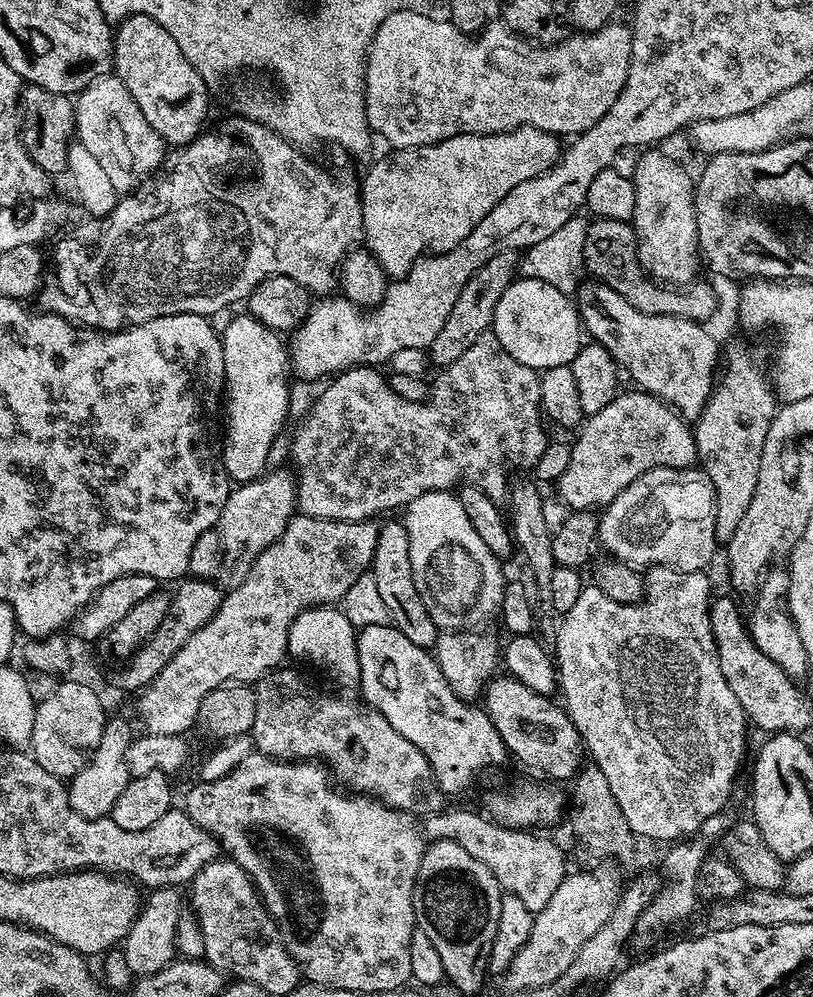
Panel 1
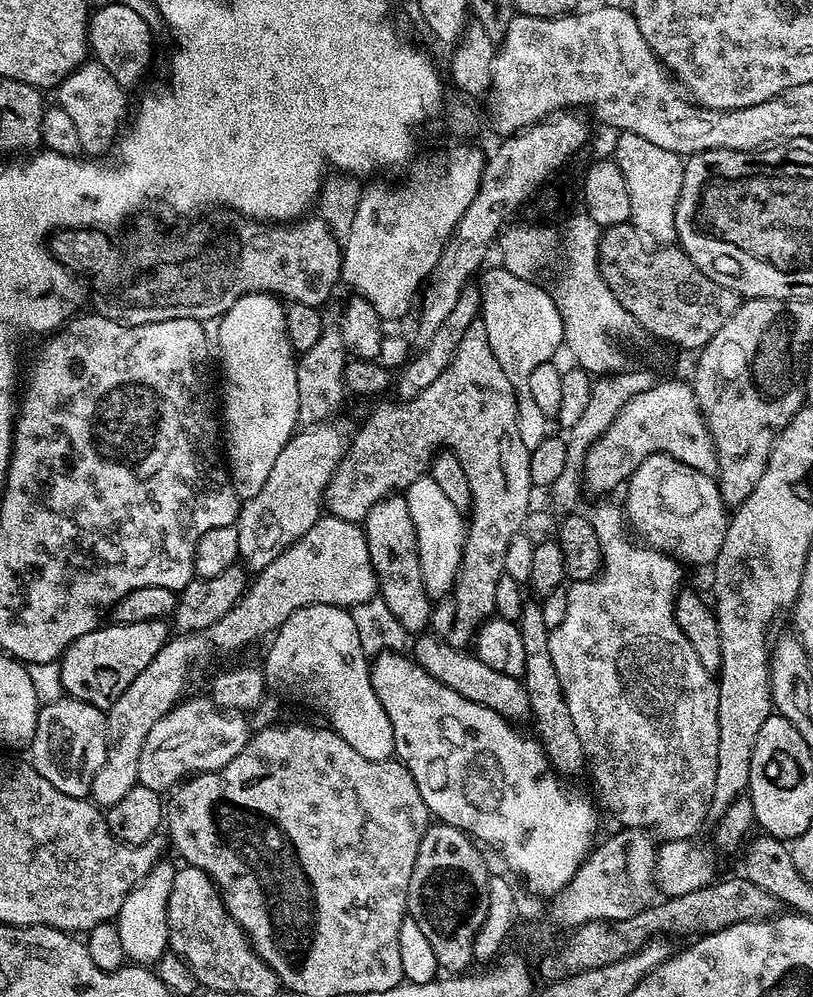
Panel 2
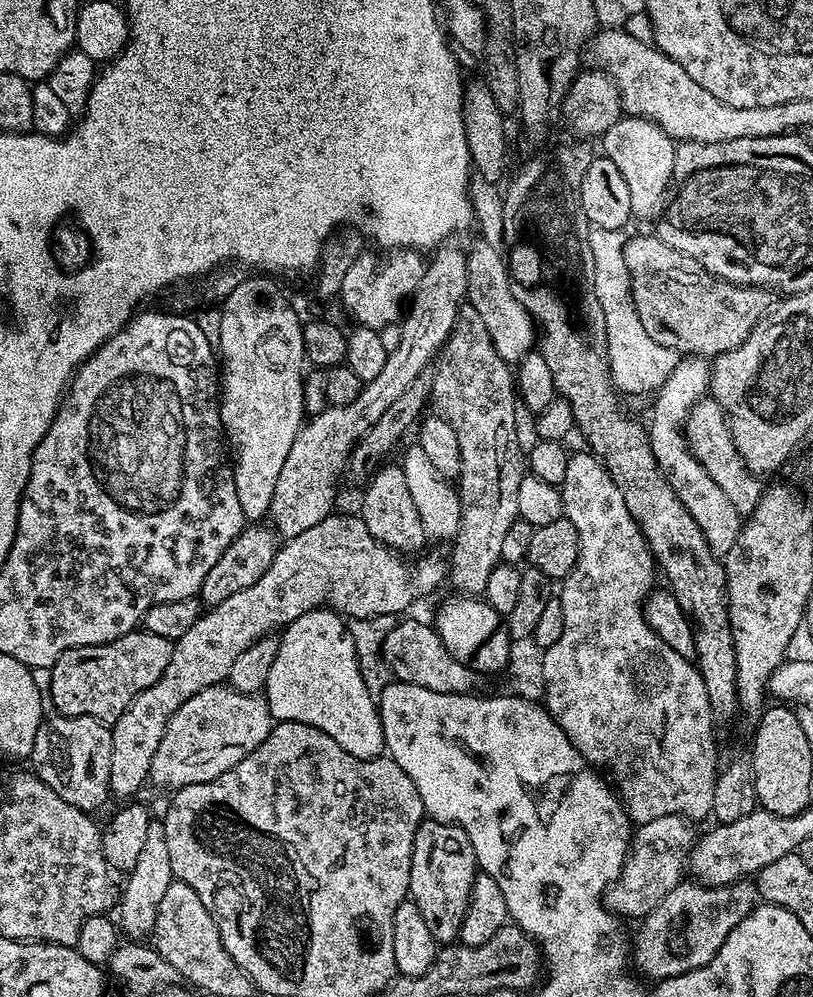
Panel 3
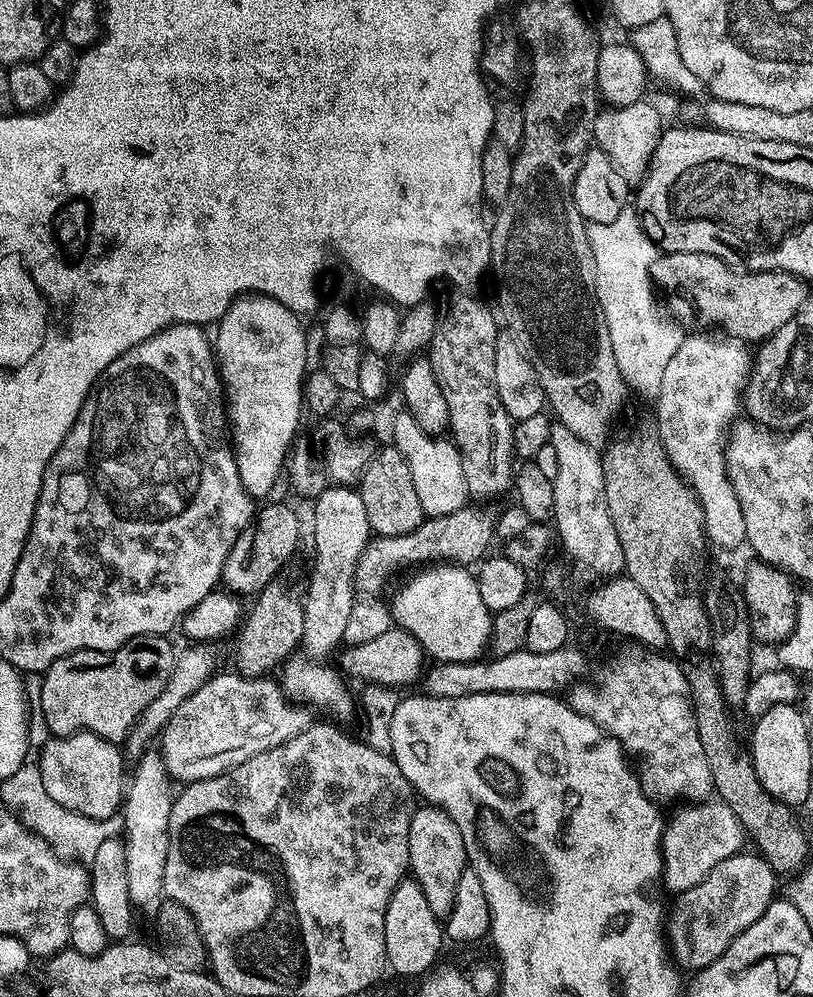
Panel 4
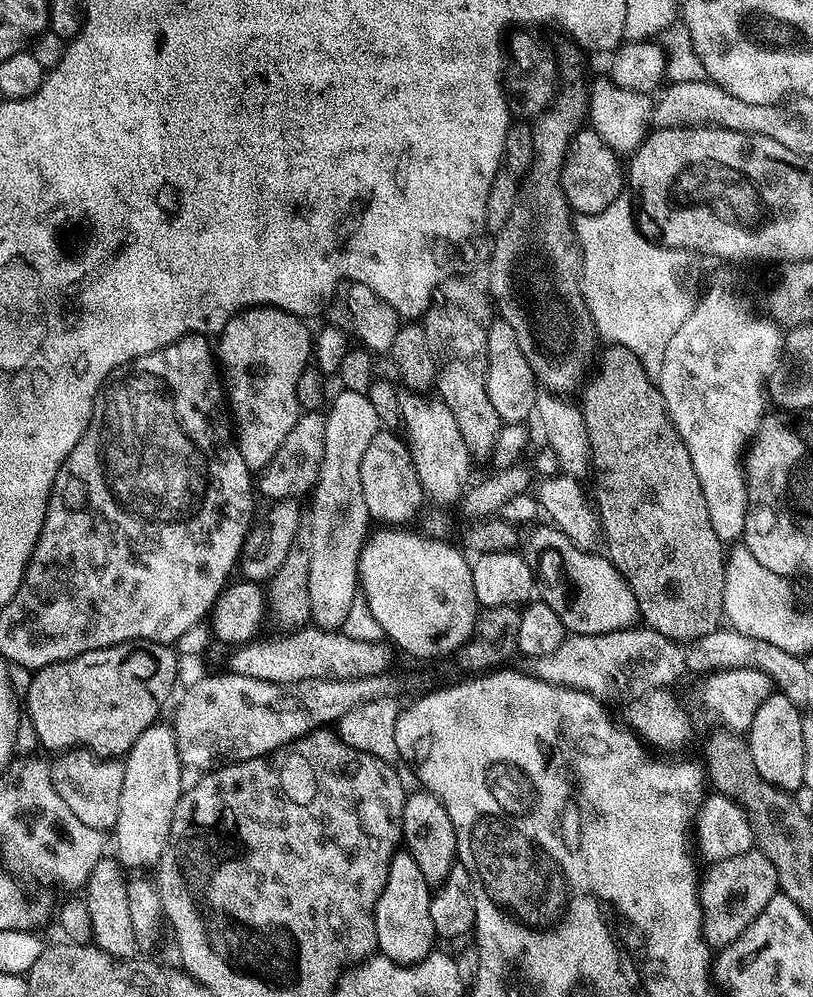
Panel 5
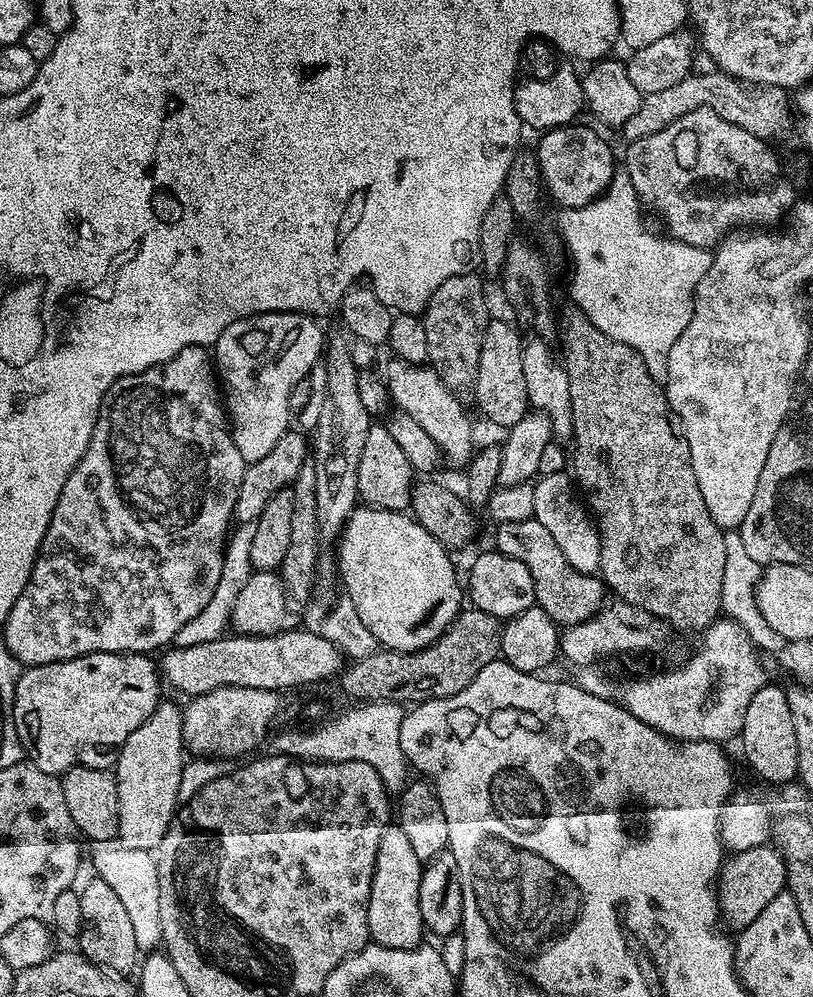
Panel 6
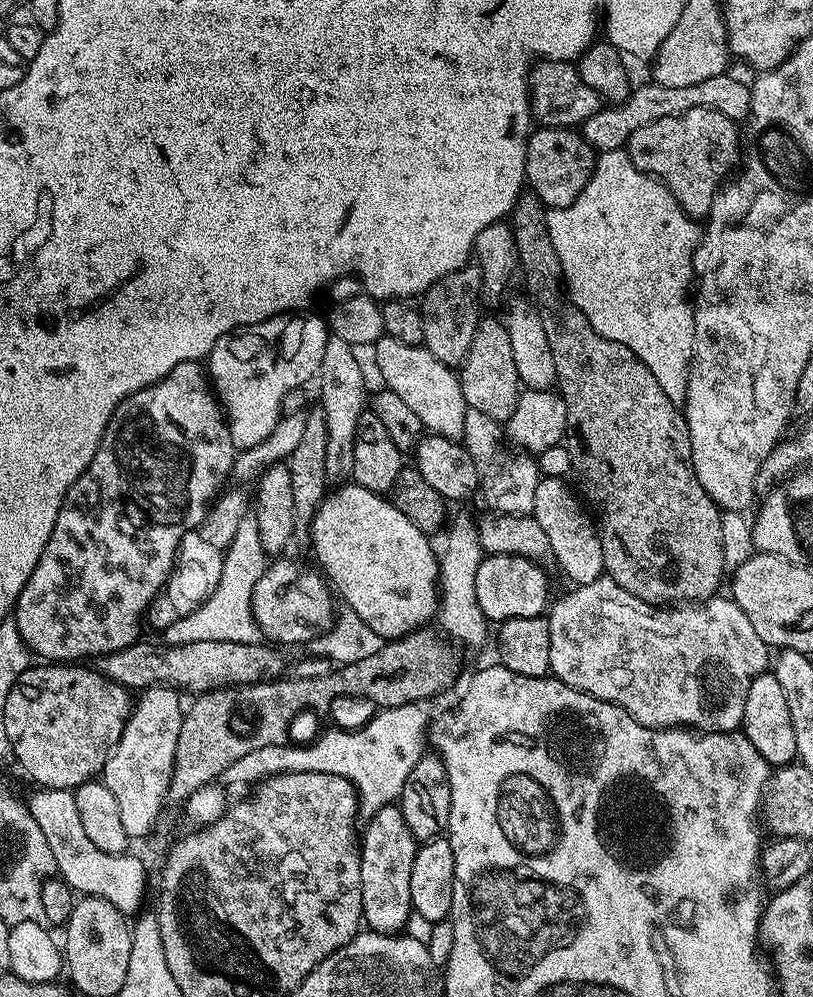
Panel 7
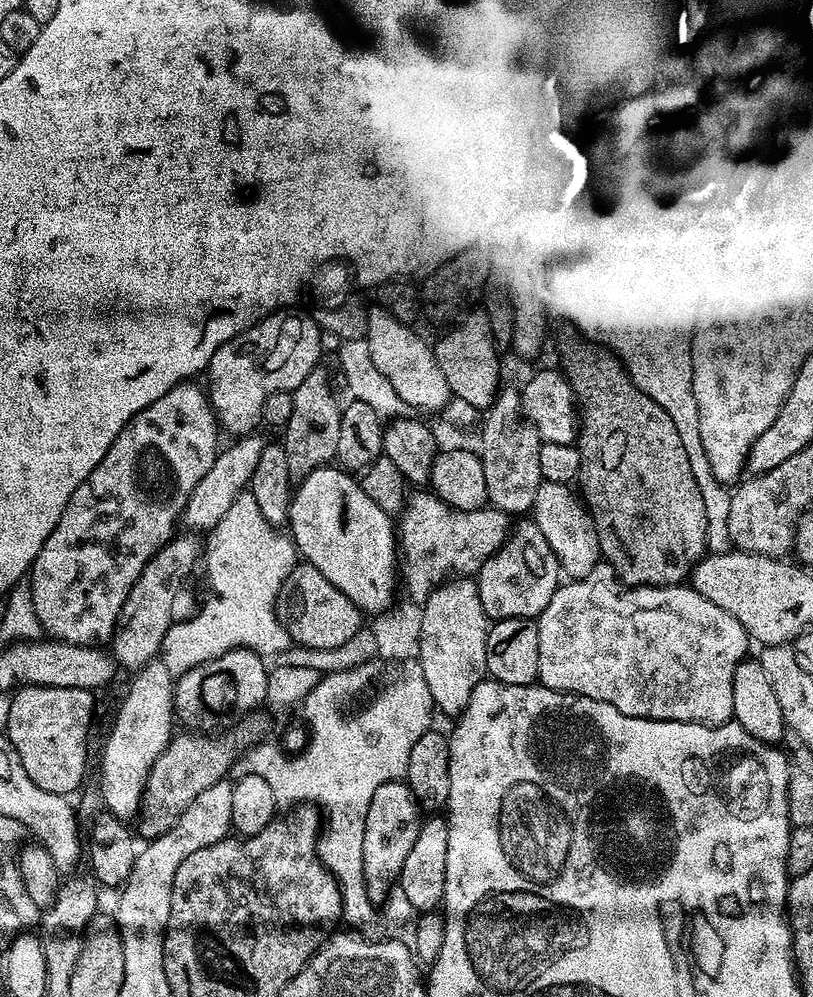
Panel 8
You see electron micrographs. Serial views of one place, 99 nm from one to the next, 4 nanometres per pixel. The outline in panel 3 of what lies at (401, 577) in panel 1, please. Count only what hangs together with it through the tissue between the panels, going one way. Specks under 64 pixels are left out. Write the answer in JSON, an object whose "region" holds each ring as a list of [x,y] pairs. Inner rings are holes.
{"region":[[[396,463],[379,468],[371,473],[372,481],[364,488],[364,497],[360,500],[358,514],[366,522],[366,530],[370,530],[370,534],[374,534],[374,538],[378,538],[386,547],[401,554],[419,553],[425,547],[423,544],[426,544],[426,537],[422,518],[418,518],[414,497],[410,495],[406,483],[403,467]]]}

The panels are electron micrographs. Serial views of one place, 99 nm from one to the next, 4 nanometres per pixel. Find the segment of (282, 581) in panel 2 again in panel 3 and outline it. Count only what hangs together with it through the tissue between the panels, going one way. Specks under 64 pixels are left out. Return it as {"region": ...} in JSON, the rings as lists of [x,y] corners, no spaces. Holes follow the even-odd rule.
{"region":[[[333,514],[326,517],[322,522],[318,522],[318,526],[310,526],[310,530],[302,530],[302,534],[297,536],[289,536],[277,547],[274,562],[270,562],[270,570],[266,570],[266,574],[262,574],[262,578],[258,578],[258,582],[254,582],[254,586],[246,586],[246,590],[238,590],[238,594],[234,594],[230,598],[226,598],[226,602],[221,604],[213,604],[194,622],[194,626],[190,626],[190,630],[186,630],[186,634],[182,634],[182,638],[178,638],[172,645],[172,653],[170,654],[170,662],[166,666],[166,670],[162,670],[162,678],[158,678],[158,682],[154,682],[154,686],[150,686],[146,690],[142,690],[142,694],[138,694],[138,698],[134,698],[134,702],[130,702],[128,709],[118,717],[115,724],[111,725],[112,730],[112,753],[110,754],[110,786],[109,793],[113,797],[128,796],[124,798],[135,797],[136,791],[149,783],[151,762],[154,758],[154,752],[158,748],[158,744],[162,741],[162,736],[166,734],[167,723],[170,718],[174,717],[174,712],[178,710],[184,702],[187,702],[207,687],[223,685],[230,674],[230,666],[234,666],[238,654],[242,654],[242,650],[246,650],[246,646],[254,646],[254,642],[258,642],[264,636],[275,633],[277,630],[283,630],[288,624],[294,622],[296,618],[300,618],[307,611],[315,608],[329,607],[336,612],[343,614],[345,617],[353,620],[369,620],[375,616],[394,616],[399,617],[400,612],[404,612],[423,592],[432,592],[441,583],[442,585],[448,578],[449,561],[444,560],[436,552],[425,551],[423,554],[417,555],[412,565],[408,565],[401,553],[386,547],[378,538],[374,538],[374,534],[370,534],[370,530],[366,530],[366,522],[359,514],[352,516],[339,516]]]}

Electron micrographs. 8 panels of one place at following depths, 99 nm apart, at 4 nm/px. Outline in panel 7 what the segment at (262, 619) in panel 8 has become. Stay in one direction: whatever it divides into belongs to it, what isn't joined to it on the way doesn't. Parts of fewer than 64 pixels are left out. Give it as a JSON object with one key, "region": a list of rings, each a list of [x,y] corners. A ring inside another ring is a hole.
{"region":[[[247,518],[238,528],[225,554],[225,566],[217,588],[200,608],[162,632],[163,643],[168,646],[194,642],[261,643],[260,628],[252,616],[252,595],[254,586],[269,563],[270,557],[262,550],[262,541],[258,538],[258,522],[254,518]]]}

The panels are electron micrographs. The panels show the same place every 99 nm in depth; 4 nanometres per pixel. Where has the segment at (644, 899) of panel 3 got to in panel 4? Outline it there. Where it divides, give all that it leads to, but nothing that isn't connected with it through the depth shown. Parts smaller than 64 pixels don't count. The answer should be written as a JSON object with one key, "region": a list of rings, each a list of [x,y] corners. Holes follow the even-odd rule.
{"region":[[[692,802],[684,808],[671,821],[667,821],[664,835],[660,841],[660,855],[662,857],[662,879],[664,884],[679,894],[698,886],[718,862],[736,855],[745,847],[746,833],[740,820],[722,802]]]}

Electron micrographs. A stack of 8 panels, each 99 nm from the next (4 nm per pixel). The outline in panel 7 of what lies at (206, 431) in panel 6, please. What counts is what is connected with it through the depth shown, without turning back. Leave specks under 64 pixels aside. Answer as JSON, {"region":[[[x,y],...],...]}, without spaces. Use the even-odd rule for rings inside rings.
{"region":[[[191,360],[179,364],[157,384],[151,384],[149,388],[143,388],[126,397],[116,407],[112,421],[106,426],[102,434],[102,442],[90,466],[86,466],[86,470],[76,479],[74,486],[70,486],[62,502],[62,510],[58,510],[58,522],[54,522],[50,542],[46,542],[46,550],[42,550],[42,558],[38,558],[38,566],[34,566],[34,574],[30,574],[26,586],[20,592],[19,600],[16,601],[14,619],[29,652],[36,656],[40,655],[40,658],[48,662],[80,662],[83,661],[80,660],[83,656],[93,656],[93,658],[108,656],[111,652],[117,652],[137,643],[141,639],[140,623],[141,626],[145,623],[148,608],[163,592],[169,576],[174,572],[177,552],[183,536],[203,522],[210,505],[221,495],[225,487],[223,484],[229,483],[232,463],[236,461],[237,451],[238,449],[232,445],[228,422],[214,395],[209,377],[197,361]]]}

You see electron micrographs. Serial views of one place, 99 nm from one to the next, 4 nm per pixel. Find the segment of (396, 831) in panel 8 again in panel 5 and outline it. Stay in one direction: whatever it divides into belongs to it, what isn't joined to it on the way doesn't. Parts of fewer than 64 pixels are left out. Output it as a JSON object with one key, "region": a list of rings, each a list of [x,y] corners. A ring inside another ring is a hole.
{"region":[[[407,850],[397,851],[392,859],[386,886],[376,903],[376,946],[379,955],[390,958],[395,964],[411,966],[422,962],[437,947],[438,937],[434,930],[434,922],[430,919],[430,902],[433,889],[422,878],[422,870],[418,870],[418,862]]]}

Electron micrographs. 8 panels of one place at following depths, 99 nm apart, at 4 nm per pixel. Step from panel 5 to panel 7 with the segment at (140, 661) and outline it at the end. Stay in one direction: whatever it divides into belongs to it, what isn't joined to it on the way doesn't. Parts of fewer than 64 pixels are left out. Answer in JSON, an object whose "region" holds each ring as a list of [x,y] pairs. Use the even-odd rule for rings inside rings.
{"region":[[[40,662],[36,666],[29,666],[22,673],[6,698],[6,738],[11,755],[20,763],[21,770],[41,789],[74,790],[103,773],[104,763],[122,738],[122,730],[128,715],[132,713],[134,700],[129,689],[106,678],[98,670],[92,669],[91,672],[72,662]]]}

